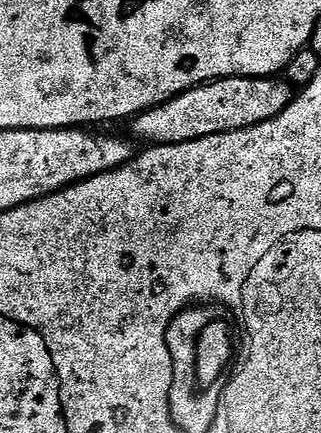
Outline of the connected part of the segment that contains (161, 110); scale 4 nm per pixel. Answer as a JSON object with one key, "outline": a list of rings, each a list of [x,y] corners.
{"outline":[[[235,75],[233,79],[213,79],[201,87],[192,87],[175,95],[157,107],[135,116],[131,120],[132,131],[148,145],[169,143],[189,143],[195,139],[205,139],[211,135],[221,135],[231,131],[250,129],[278,117],[292,104],[294,88],[280,77],[251,79],[245,75]]]}

